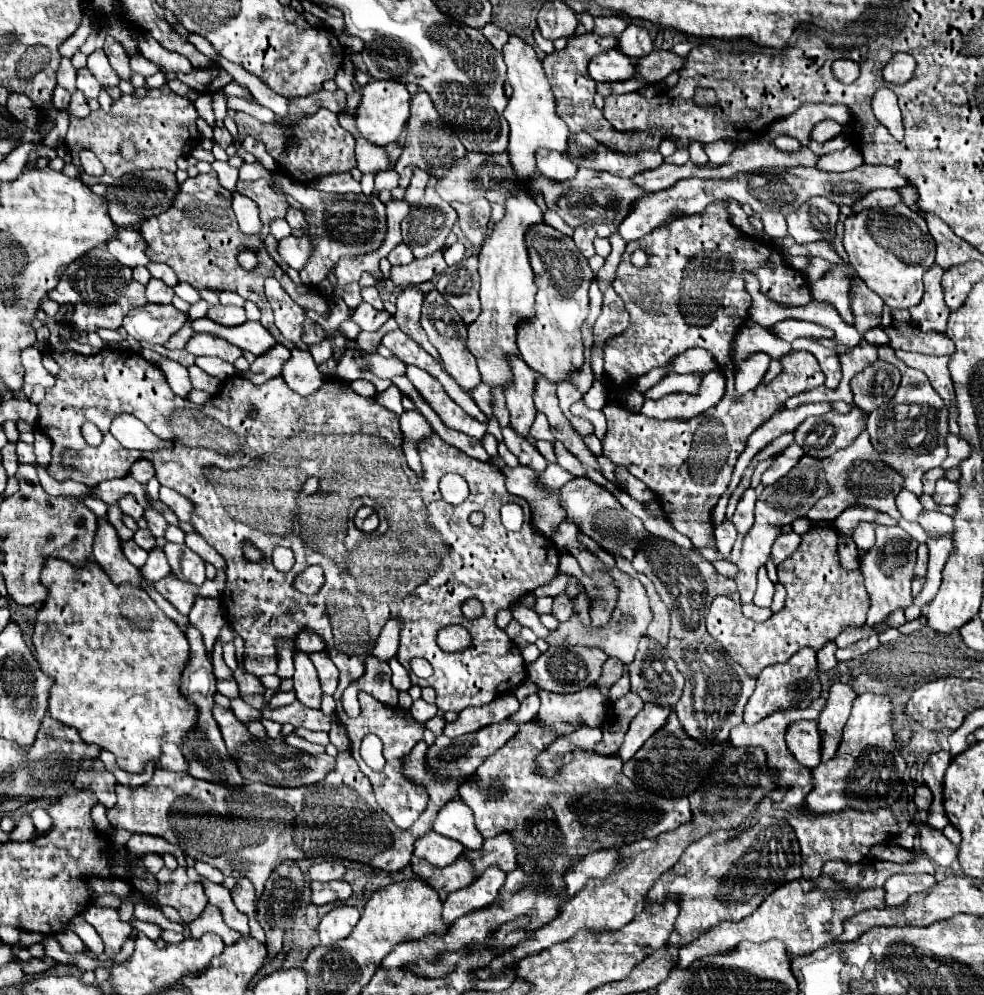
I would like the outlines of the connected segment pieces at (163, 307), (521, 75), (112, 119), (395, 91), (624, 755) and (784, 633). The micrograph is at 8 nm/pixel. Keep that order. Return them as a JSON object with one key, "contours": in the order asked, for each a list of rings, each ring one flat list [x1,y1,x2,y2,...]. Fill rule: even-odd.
{"contours":[[[146,304,142,308,130,310,122,326,126,328,128,336,138,342,166,344,186,320,188,316,176,310,172,304]],[[512,34,508,44,502,48,502,54,508,68,508,82,514,88,514,94,504,110,504,118,510,124,510,144,508,144,510,162,518,176,518,182,528,182,530,174,536,170,534,154,538,148,550,148,558,152,566,150,568,126,564,124,564,120,556,116,554,94,550,90,550,82,544,74,542,62,538,60,534,48,526,44,522,38]],[[166,84,158,90,148,90,146,100,138,102,132,96,122,96,114,102,110,112,96,110,86,118,70,118,70,128,66,134,66,146,70,148,72,162,78,166,78,152,82,148,90,148,100,162,104,164,104,176,94,182,114,184,124,172,148,170,148,168,166,168,176,172,176,158,190,154,200,144,200,134,196,130,196,108,194,104,174,94],[122,140,134,140,138,150,138,162,122,162,118,158,118,144]],[[374,80,362,88,362,102,358,106,358,130,366,140,378,146,396,142,408,118,410,118,410,92,406,84,396,80,384,80,384,82]],[[644,704,644,708,634,716,634,720,630,722,630,728,626,732,624,744,618,750,618,756,622,762,628,762,638,750,640,746,656,732,660,730,660,726,666,724,666,718,670,714,670,708,664,706,654,706,654,704]],[[810,530,802,536,800,546,792,556,788,556,784,562,778,564,778,580,786,586,786,606,772,614,766,622,756,624,743,616,741,603,730,600,728,596,716,596,710,612,706,616,706,628,714,640,722,644,722,648,728,652,728,656,738,662,750,678,758,678,762,668,776,664,776,662,786,662,792,654,796,654,800,648,810,646,814,650,820,650,826,642,834,640,842,630,848,626,864,626,866,624,866,614,870,608,870,596,864,588,864,578,860,568,856,572,846,572,840,564,838,556,838,532,836,530,826,530,826,532,816,532]]]}

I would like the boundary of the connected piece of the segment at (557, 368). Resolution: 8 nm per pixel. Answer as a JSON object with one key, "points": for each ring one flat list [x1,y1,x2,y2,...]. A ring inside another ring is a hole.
{"points":[[544,222,526,230,526,248,530,266,534,270,534,282,538,286,538,316,534,322,522,324,526,326,526,350,522,350,520,356,538,374,554,382,562,382,584,362,580,328,590,312,588,286,592,280,592,270,588,260,576,248,574,240]]}

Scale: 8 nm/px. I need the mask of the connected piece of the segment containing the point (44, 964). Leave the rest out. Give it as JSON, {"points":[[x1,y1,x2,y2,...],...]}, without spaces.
{"points":[[32,958,28,964,24,964,24,972,30,974,30,976,36,976,36,974,42,974,44,970,48,970,48,968,54,968,54,966,58,966,58,962,52,960,52,958,48,958,48,960,34,960]]}

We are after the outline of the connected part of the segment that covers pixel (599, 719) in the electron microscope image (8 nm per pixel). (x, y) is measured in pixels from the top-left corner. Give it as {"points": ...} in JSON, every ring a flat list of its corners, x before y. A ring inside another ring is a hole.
{"points":[[598,686,574,694,554,694,538,690,542,706,538,718,542,724,558,730,558,734,574,732,582,726,601,727,610,702,602,696]]}

